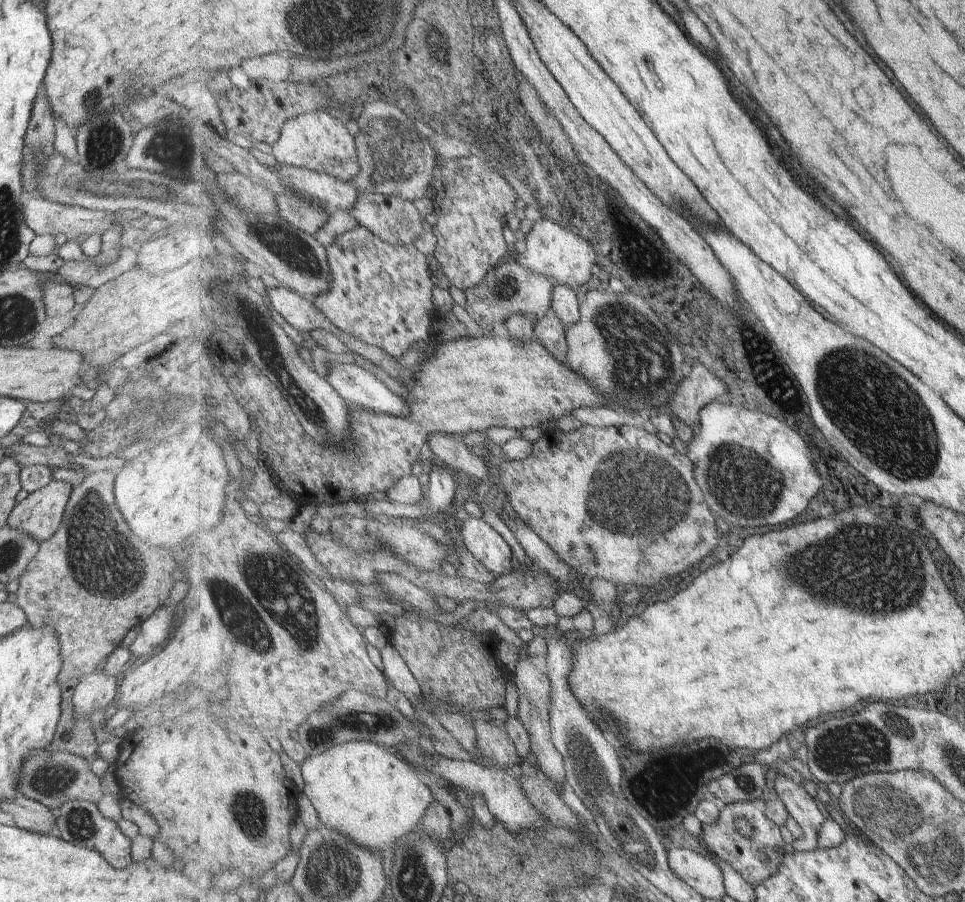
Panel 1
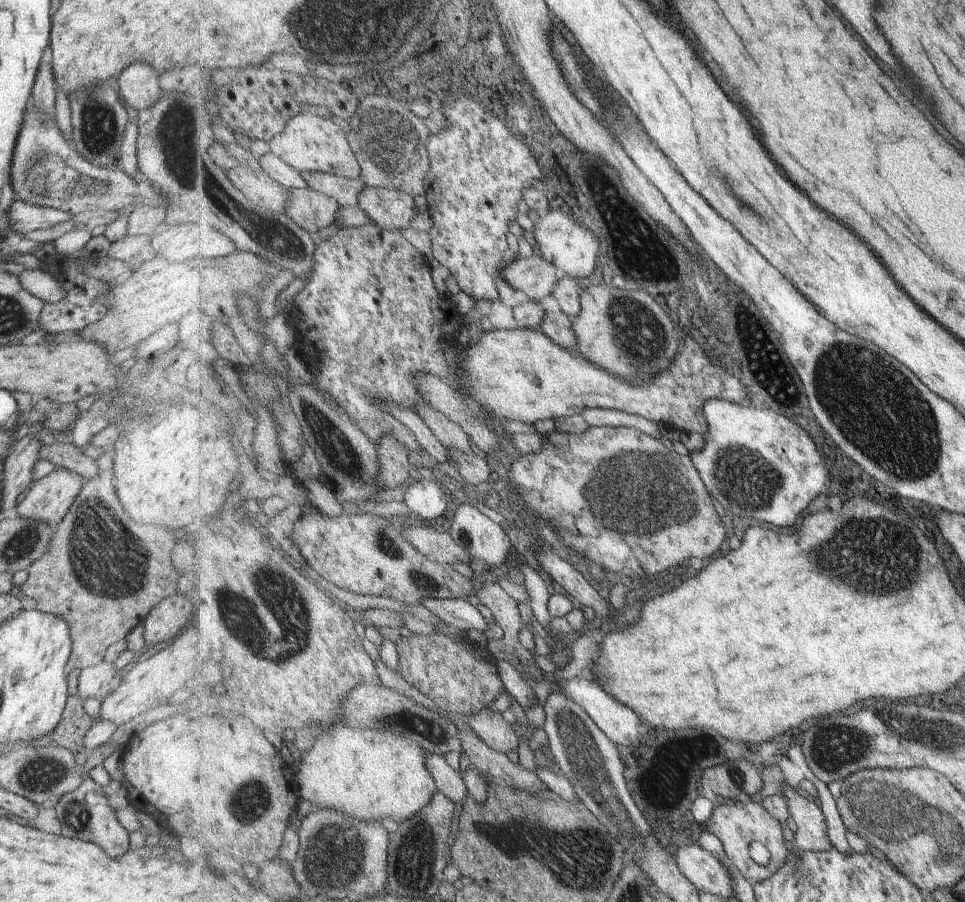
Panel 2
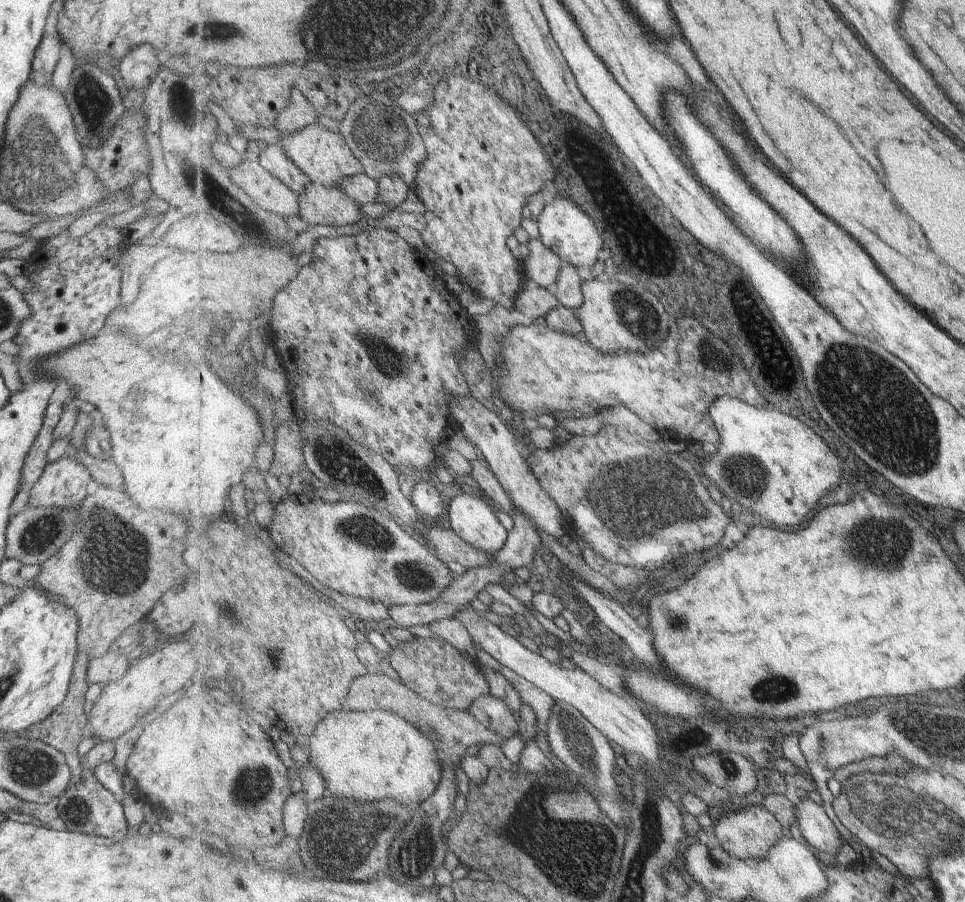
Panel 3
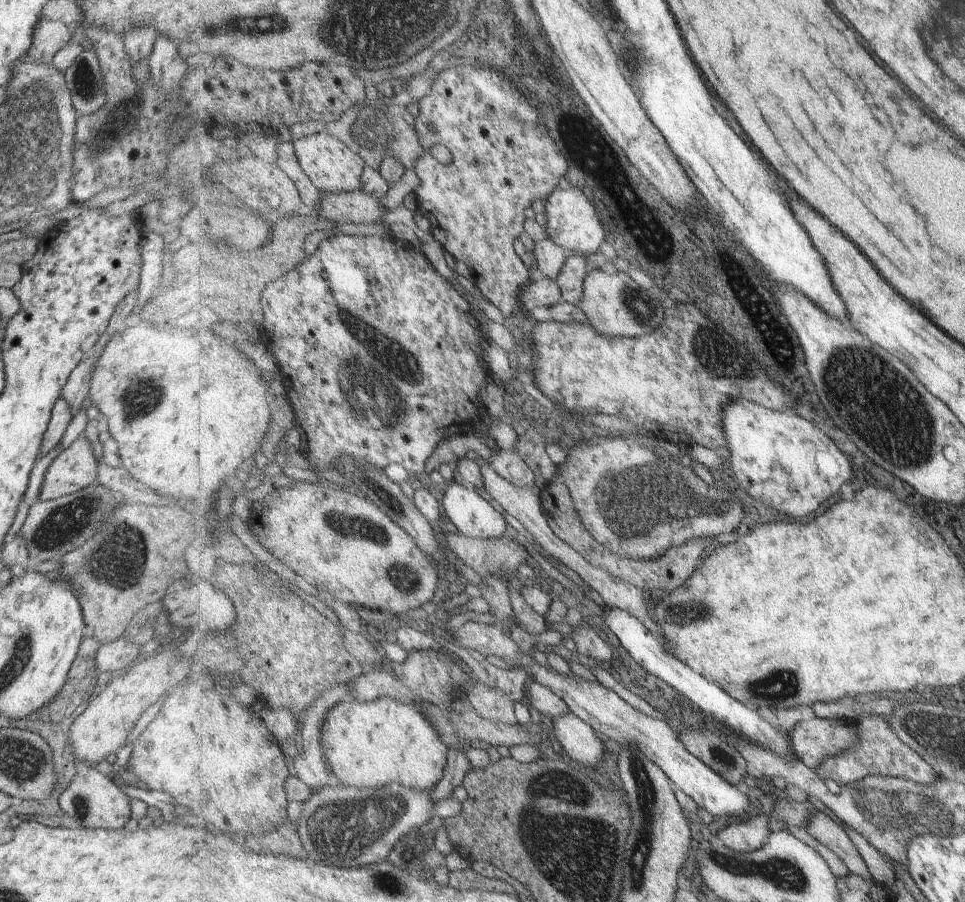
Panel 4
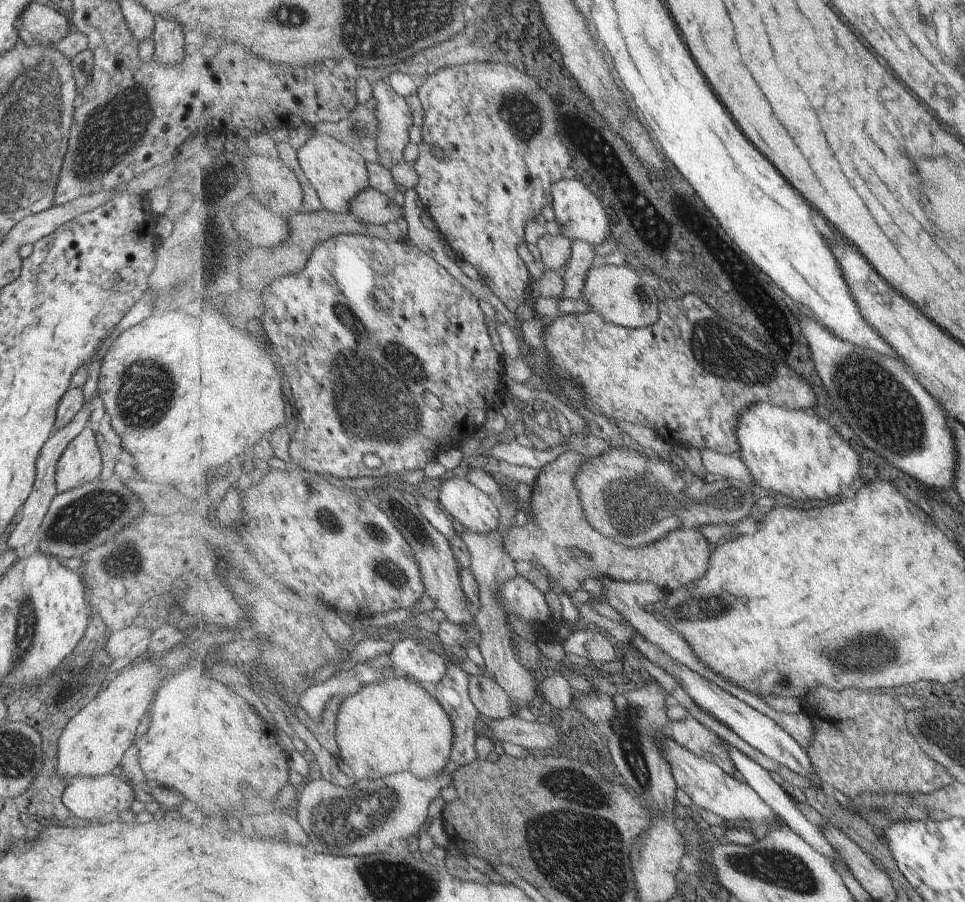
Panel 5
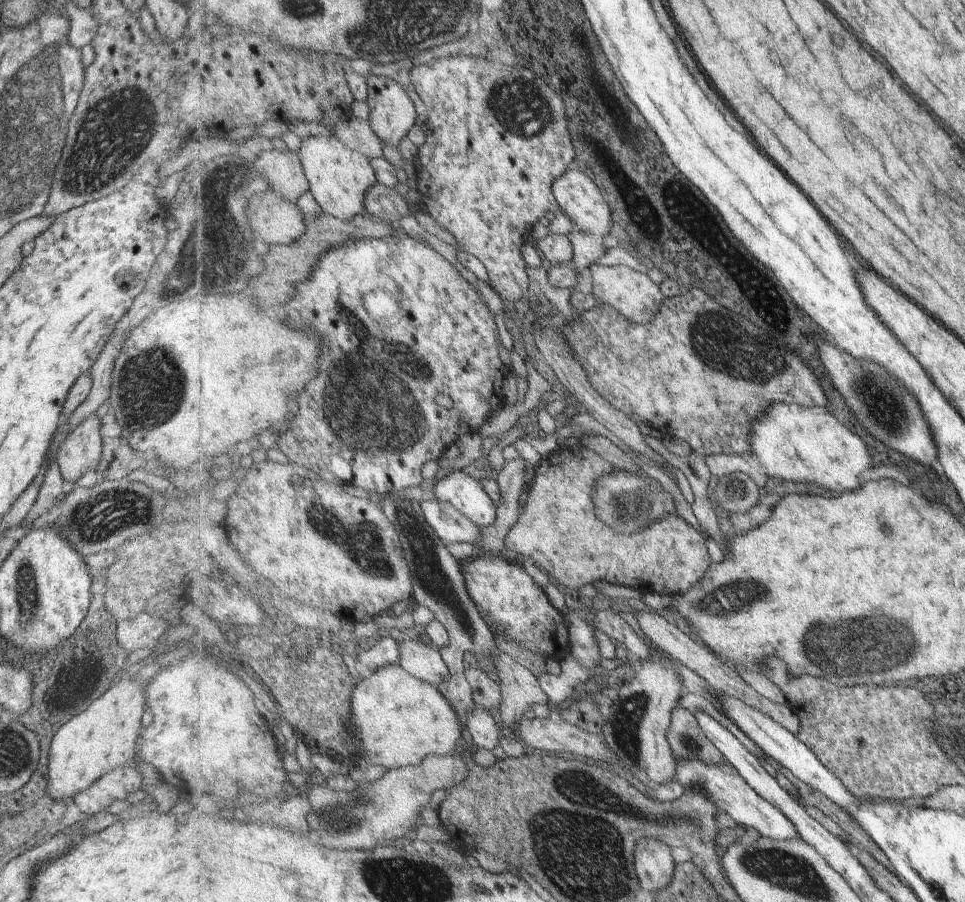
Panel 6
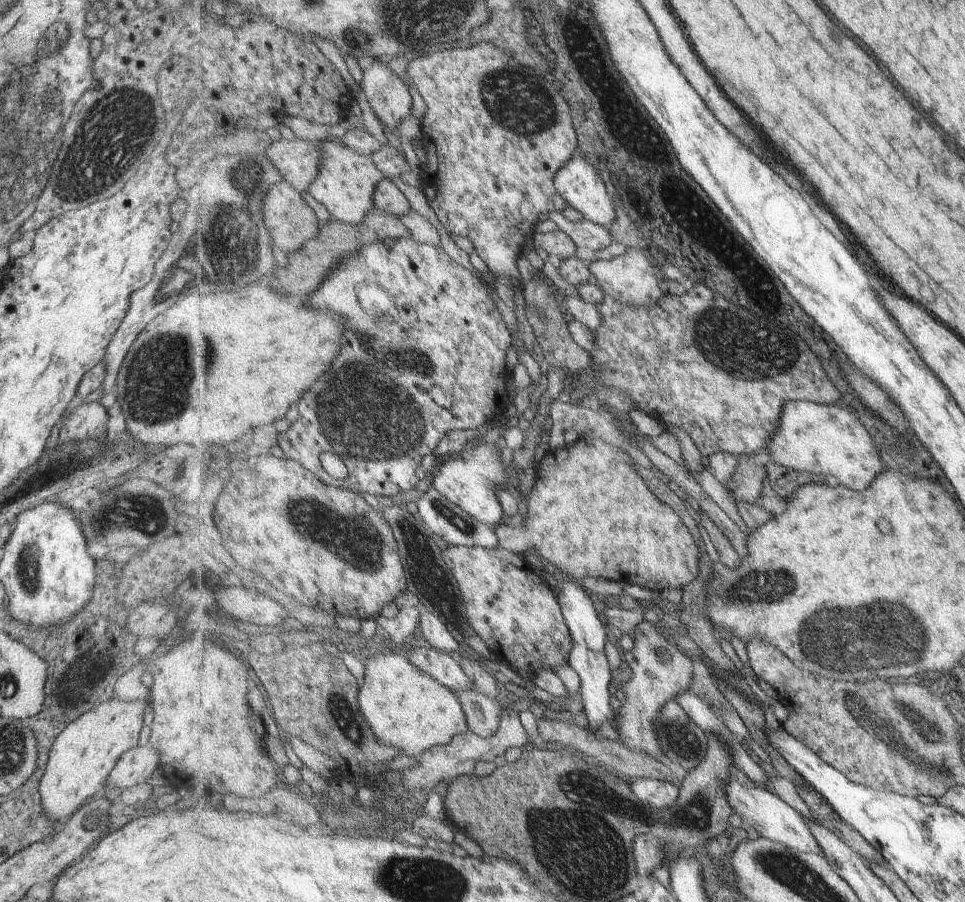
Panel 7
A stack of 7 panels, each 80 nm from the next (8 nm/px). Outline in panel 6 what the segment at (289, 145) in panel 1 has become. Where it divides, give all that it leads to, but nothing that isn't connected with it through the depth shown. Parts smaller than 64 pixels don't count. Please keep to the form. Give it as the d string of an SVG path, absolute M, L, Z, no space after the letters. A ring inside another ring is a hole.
M312 136L304 140L299 152L311 183L311 191L324 212L344 220L354 220L366 212L368 194L379 183L370 158L330 136Z

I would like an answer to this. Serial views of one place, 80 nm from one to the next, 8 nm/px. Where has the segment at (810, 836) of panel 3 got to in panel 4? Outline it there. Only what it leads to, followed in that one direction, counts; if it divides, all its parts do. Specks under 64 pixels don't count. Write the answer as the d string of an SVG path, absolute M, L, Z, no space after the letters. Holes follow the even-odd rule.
M814 811L810 818L810 828L806 830L822 845L834 851L846 863L851 874L862 876L876 883L860 855L860 850L856 848L848 832L832 816L828 816L826 812Z

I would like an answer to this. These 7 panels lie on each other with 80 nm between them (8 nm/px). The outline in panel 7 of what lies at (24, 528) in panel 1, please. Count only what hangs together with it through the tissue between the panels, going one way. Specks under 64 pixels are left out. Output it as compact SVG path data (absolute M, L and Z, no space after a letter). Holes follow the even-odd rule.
M76 401L70 416L62 422L59 446L75 444L84 438L96 438L105 430L109 418L108 410L100 401L82 402L79 405Z

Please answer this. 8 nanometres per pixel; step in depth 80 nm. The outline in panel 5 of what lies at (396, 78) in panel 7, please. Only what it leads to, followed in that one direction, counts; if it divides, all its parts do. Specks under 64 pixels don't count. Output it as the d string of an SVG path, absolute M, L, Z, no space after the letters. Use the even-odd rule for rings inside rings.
M380 80L378 82L372 82L374 88L374 97L378 100L376 106L376 114L378 114L378 120L380 124L377 125L378 133L378 148L381 151L381 163L386 166L390 171L398 162L404 160L404 152L410 144L410 126L414 125L414 118L412 118L412 108L410 104L406 102L406 95L400 96L396 93L396 90L392 88L390 80Z

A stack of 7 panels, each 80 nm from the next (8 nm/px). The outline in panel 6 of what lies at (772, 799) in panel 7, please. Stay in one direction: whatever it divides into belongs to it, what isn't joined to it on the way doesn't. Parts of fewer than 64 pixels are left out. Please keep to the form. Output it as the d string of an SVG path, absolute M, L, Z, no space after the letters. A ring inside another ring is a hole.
M682 758L678 760L678 778L685 788L692 790L706 790L706 794L718 804L720 810L733 817L740 825L741 830L747 827L757 828L763 837L776 840L804 840L798 832L796 824L770 800L763 798L737 771L731 773L730 769L716 764L708 764L704 760Z

